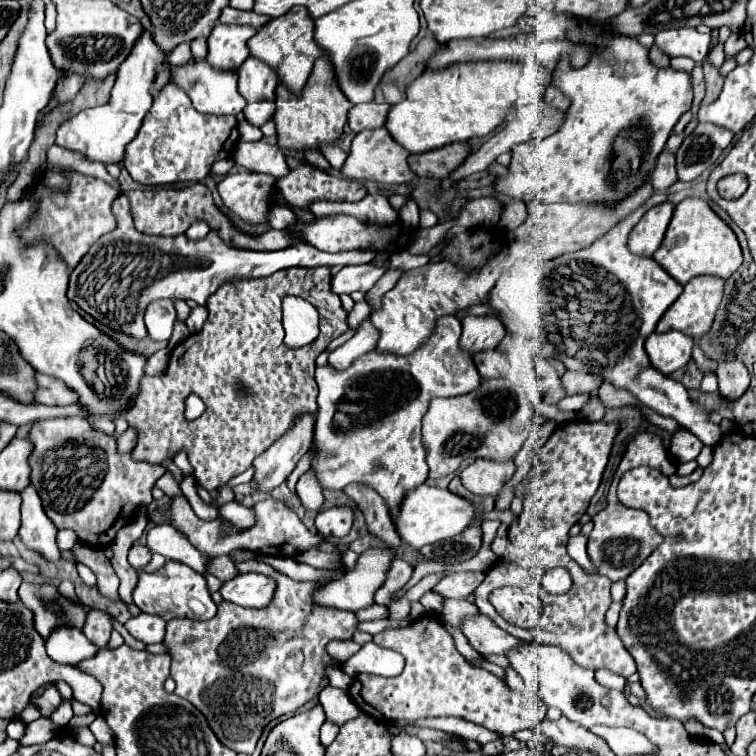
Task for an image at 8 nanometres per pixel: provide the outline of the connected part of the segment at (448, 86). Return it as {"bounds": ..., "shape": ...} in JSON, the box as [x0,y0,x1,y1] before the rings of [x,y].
{"bounds":[385,61,519,153],"shape":[[[479,61],[455,63],[445,69],[427,69],[405,89],[405,99],[391,107],[385,129],[409,153],[425,153],[455,141],[485,137],[499,127],[513,101],[519,63],[513,61]]]}

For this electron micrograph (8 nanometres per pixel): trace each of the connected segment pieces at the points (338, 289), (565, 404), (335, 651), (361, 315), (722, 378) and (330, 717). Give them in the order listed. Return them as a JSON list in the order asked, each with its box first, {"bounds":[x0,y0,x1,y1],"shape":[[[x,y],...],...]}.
[{"bounds":[331,265,385,293],"shape":[[[355,265],[343,267],[339,273],[331,277],[331,293],[353,293],[353,291],[369,291],[377,279],[385,273],[385,267],[377,265]]]},{"bounds":[557,395,589,411],"shape":[[[573,395],[573,397],[565,397],[557,403],[557,407],[561,411],[579,411],[583,407],[583,403],[587,401],[589,395]]]},{"bounds":[325,639,361,665],"shape":[[[335,639],[331,643],[327,643],[325,651],[327,655],[337,663],[337,665],[343,665],[349,657],[353,657],[357,651],[361,649],[359,643],[351,641],[351,639]]]},{"bounds":[349,301,369,329],"shape":[[[361,301],[361,303],[355,303],[355,307],[353,307],[351,313],[349,313],[349,325],[351,325],[353,329],[357,329],[359,323],[367,317],[367,313],[369,313],[367,309],[369,309],[369,305],[367,305],[367,303],[363,305],[363,301]]]},{"bounds":[717,361,749,399],"shape":[[[723,361],[717,367],[717,379],[719,379],[719,391],[725,397],[737,399],[741,397],[749,387],[749,371],[739,361]]]},{"bounds":[319,687,361,727],"shape":[[[325,687],[321,693],[319,693],[319,703],[323,705],[325,709],[325,715],[327,715],[327,721],[341,727],[345,725],[347,721],[351,719],[357,719],[361,715],[361,709],[355,705],[355,701],[351,701],[349,693],[343,691],[343,689],[337,689],[337,687]]]}]

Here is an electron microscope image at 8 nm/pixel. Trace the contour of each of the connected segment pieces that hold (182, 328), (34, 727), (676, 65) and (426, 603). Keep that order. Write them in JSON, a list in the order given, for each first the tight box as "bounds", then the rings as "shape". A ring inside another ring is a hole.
[{"bounds":[169,321,189,347],"shape":[[[175,321],[175,329],[173,329],[173,335],[171,335],[171,339],[169,339],[169,347],[175,347],[175,345],[181,343],[185,337],[189,337],[189,329],[187,329],[187,325]]]},{"bounds":[19,717,59,745],"shape":[[[41,717],[27,725],[25,735],[19,740],[20,745],[44,744],[57,734],[59,727],[50,718]]]},{"bounds":[671,57,697,73],"shape":[[[673,57],[673,59],[671,59],[671,67],[673,67],[673,69],[679,69],[679,71],[685,71],[685,73],[691,73],[695,65],[697,65],[697,63],[691,61],[689,57]]]},{"bounds":[420,595,443,615],"shape":[[[423,595],[420,602],[427,612],[435,612],[438,615],[441,614],[443,601],[438,595]]]}]

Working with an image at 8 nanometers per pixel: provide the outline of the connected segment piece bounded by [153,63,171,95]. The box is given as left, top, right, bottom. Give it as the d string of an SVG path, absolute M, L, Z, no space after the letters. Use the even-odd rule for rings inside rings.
M165 63L165 65L161 65L159 75L157 75L155 83L153 83L153 95L155 95L163 85L167 85L167 83L169 83L169 77L171 77L171 67L167 67L167 63Z

